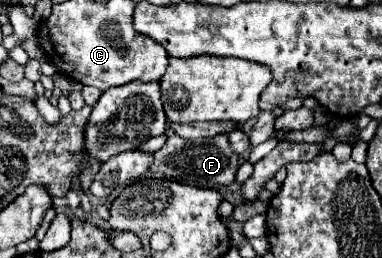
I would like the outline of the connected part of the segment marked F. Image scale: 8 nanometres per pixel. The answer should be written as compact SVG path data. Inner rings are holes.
M168 128L166 136L168 136L168 142L156 152L156 160L150 168L150 174L154 178L176 180L182 184L192 184L192 186L202 186L202 188L228 186L236 180L240 156L232 150L228 134L216 134L216 136L208 136L208 138L186 140L186 138L178 136L172 128Z

